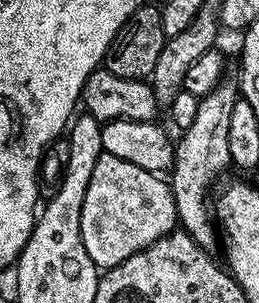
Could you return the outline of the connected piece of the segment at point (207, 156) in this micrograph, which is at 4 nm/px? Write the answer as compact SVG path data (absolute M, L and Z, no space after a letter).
M225 79L206 96L199 98L194 123L179 134L174 145L174 160L170 170L170 184L178 225L188 233L194 243L203 249L215 250L218 245L218 221L214 216L214 197L212 188L216 180L230 169L230 115L234 115L234 103L238 99L238 85L235 80Z

